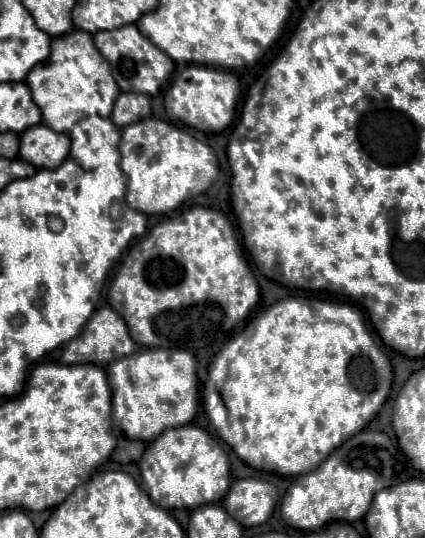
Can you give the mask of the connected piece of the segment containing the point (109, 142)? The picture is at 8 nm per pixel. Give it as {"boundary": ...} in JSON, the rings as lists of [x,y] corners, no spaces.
{"boundary":[[[84,117],[70,131],[70,157],[84,169],[94,171],[106,161],[120,161],[118,155],[120,129],[106,117]]]}

